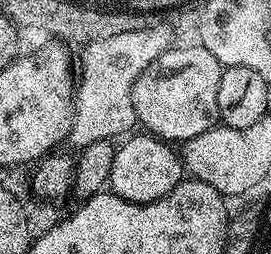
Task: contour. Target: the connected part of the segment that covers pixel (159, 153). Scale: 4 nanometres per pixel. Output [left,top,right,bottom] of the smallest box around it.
[108,133,184,205]

